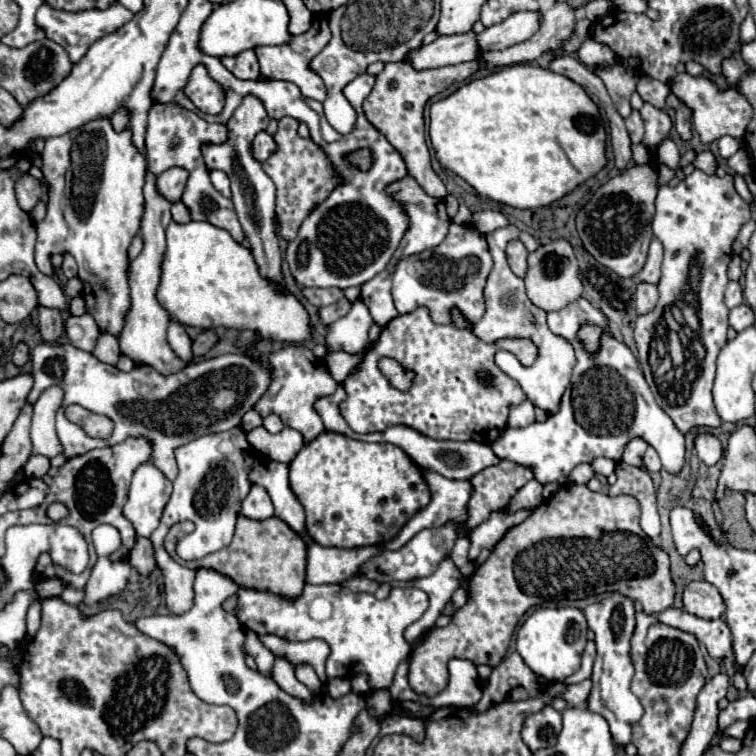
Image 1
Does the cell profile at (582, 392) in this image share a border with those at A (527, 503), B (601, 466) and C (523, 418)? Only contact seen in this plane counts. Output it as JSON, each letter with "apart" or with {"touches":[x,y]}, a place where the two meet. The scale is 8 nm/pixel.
{"A":{"touches":[539,481]},"B":{"touches":[604,457]},"C":{"touches":[521,426]}}

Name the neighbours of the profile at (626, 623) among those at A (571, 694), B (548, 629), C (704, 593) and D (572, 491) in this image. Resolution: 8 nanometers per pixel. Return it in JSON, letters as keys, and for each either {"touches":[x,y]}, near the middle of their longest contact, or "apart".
{"A":{"touches":[589,692]},"B":{"touches":[585,619]},"C":"apart","D":{"touches":[625,595]}}

